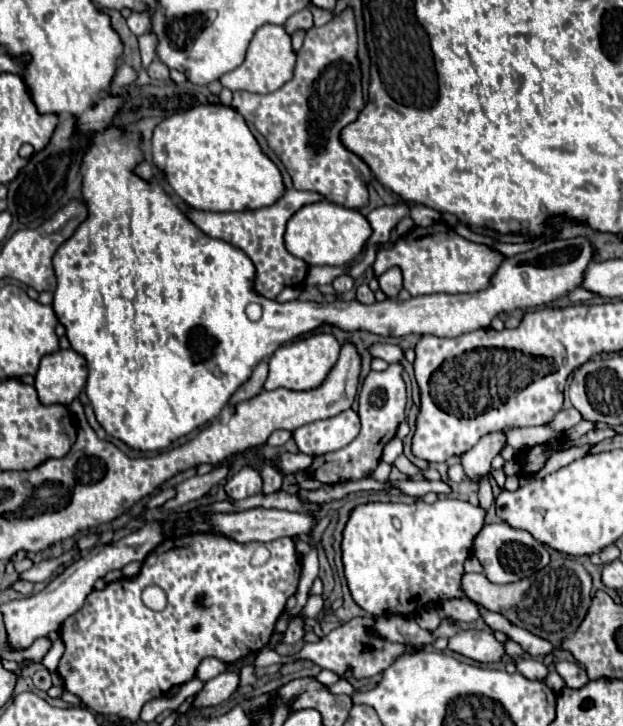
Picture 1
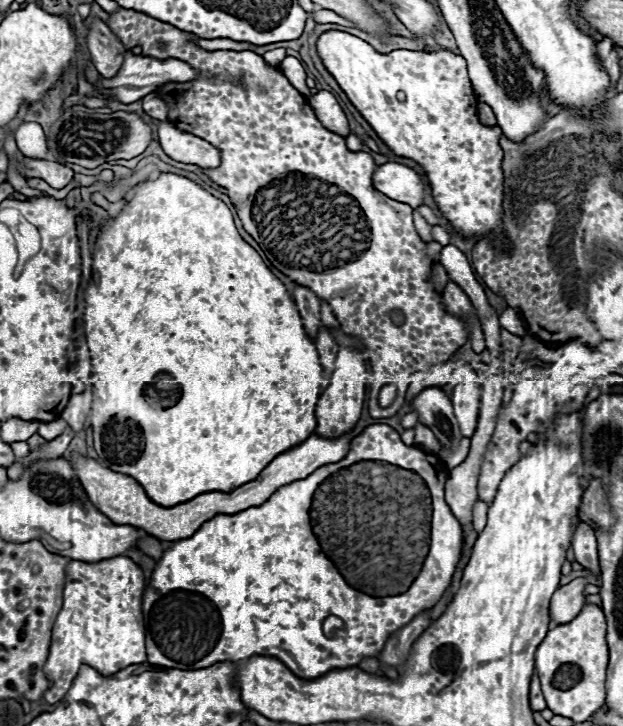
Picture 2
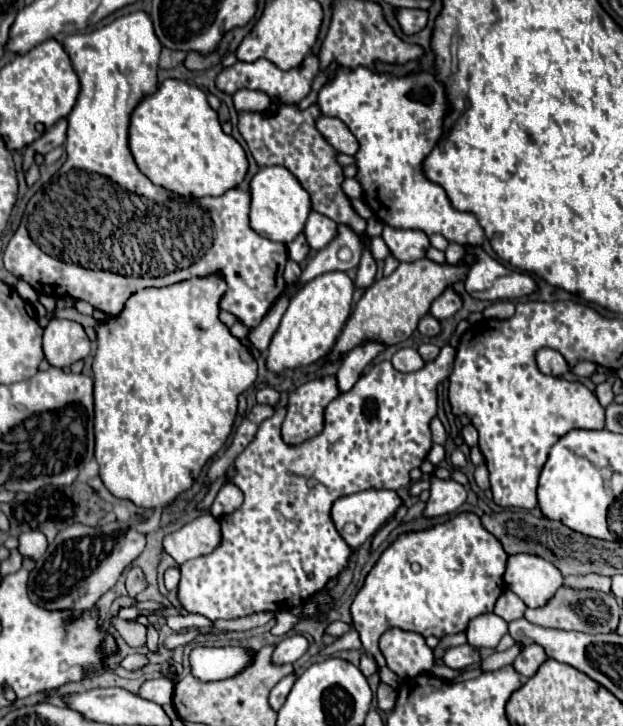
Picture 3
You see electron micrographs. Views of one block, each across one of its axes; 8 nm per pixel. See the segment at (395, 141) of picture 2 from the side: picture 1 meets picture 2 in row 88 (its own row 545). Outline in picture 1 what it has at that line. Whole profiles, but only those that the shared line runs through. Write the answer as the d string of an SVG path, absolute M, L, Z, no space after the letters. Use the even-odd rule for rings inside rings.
M442 498L434 504L418 500L414 504L364 504L352 510L342 540L342 560L348 580L348 588L358 606L362 606L374 618L380 616L416 616L424 606L436 606L442 600L464 598L462 576L464 560L470 556L472 542L484 526L486 512L480 506L458 498Z

